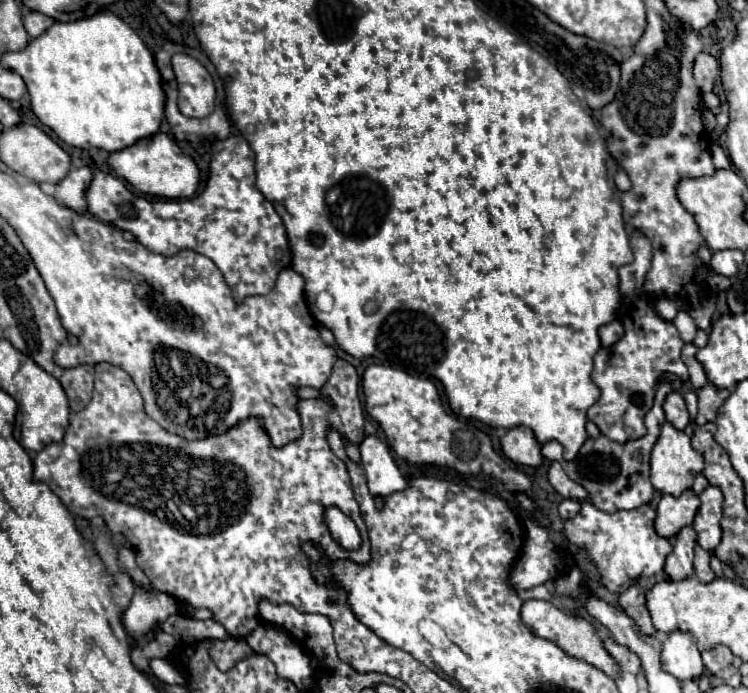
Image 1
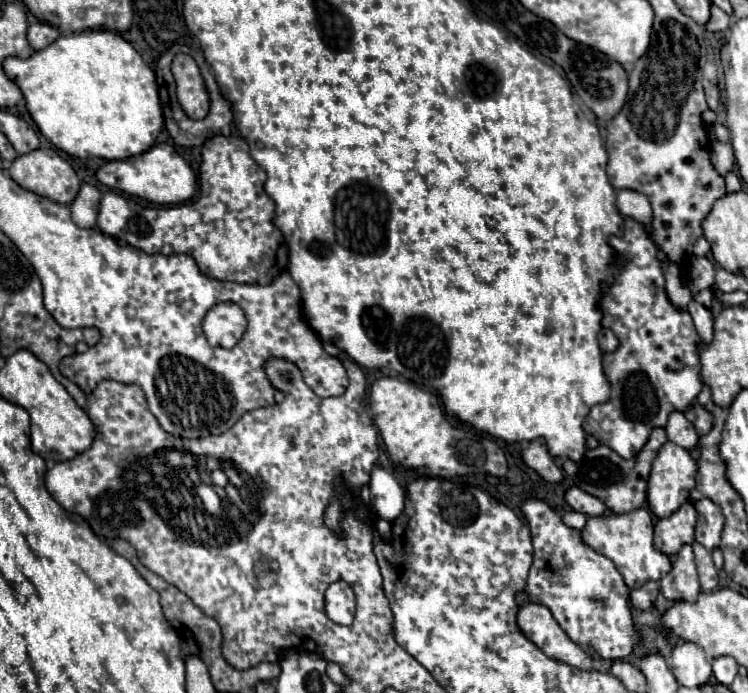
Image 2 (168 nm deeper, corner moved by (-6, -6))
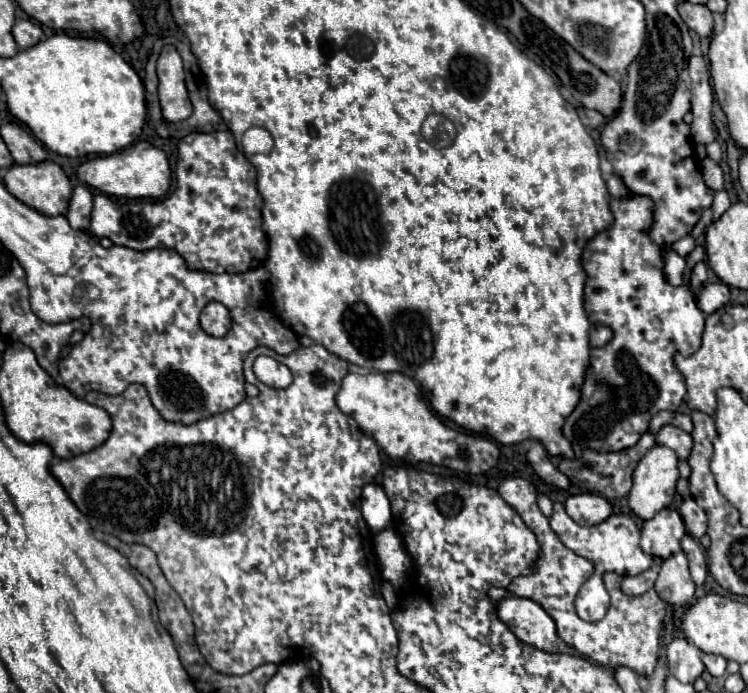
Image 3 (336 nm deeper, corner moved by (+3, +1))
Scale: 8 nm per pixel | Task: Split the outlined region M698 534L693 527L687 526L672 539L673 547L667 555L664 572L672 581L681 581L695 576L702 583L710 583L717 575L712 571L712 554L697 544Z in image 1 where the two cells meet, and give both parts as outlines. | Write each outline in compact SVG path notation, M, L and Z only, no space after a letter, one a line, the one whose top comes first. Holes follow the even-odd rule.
M687 526L672 539L673 547L667 555L664 572L672 581L681 581L695 576L693 567L694 549L697 545L698 534L693 527Z
M697 544L694 549L693 567L695 577L702 583L710 583L717 575L712 571L710 561L712 554L702 549L700 544Z

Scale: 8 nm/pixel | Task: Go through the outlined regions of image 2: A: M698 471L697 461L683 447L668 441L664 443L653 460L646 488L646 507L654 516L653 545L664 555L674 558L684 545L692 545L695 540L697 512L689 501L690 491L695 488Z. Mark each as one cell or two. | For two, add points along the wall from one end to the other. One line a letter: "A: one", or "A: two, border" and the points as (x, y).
A: two, border (689, 501), (683, 502), (669, 515), (656, 519)

